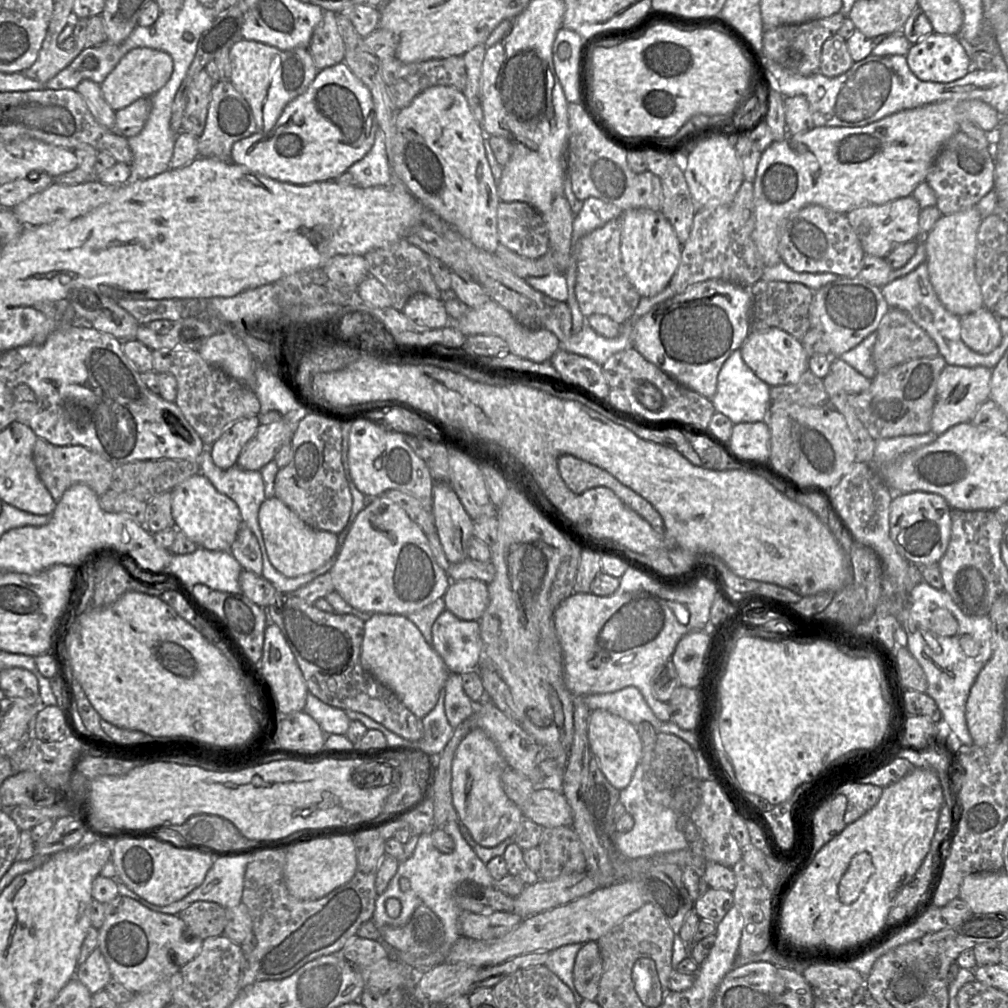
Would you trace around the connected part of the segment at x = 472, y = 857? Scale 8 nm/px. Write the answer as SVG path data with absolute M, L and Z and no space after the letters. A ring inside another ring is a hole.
M448 822L441 828L453 839L455 843L454 851L450 854L441 853L434 846L430 832L419 835L412 856L399 863L398 870L386 890L377 895L372 921L379 931L384 926L402 927L406 925L417 907L425 905L441 920L445 931L445 942L448 943L448 947L452 947L462 936L460 916L463 911L455 901L454 890L456 886L463 881L470 880L486 887L493 887L494 879L491 877L486 864L478 858L463 838L458 822ZM402 877L406 877L410 881L408 891L400 889L399 880ZM390 898L396 898L401 903L401 911L397 917L390 917L386 912L386 901Z

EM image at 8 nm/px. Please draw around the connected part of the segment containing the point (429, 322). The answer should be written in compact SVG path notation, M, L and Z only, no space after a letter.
M415 294L406 302L402 312L421 329L438 329L449 324L444 303L426 294Z

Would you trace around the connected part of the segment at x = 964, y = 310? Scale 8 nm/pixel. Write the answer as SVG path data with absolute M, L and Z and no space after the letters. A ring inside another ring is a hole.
M974 206L951 215L942 215L924 235L929 280L943 306L958 317L984 308L975 274L977 232L981 223L978 208Z

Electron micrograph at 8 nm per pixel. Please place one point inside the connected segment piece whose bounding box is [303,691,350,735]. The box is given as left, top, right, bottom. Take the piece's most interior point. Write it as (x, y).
(332, 720)

